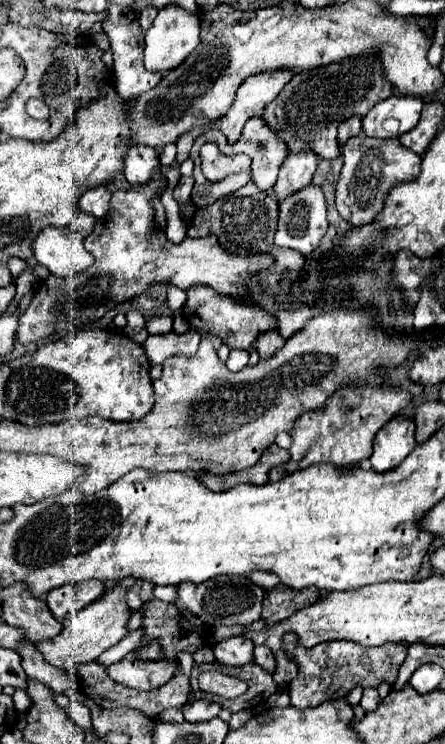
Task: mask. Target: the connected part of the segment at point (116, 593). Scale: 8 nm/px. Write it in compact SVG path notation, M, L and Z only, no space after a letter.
M133 578L121 580L117 584L117 588L107 590L107 594L103 598L93 602L85 610L79 610L79 612L73 612L71 616L67 616L65 622L63 622L63 630L59 632L57 638L49 638L49 640L35 644L35 648L43 654L45 662L49 662L51 666L63 668L63 670L75 670L79 664L97 660L107 648L111 648L121 638L125 638L127 636L125 626L127 626L127 620L129 620L129 616L127 616L129 608L125 604L127 588L135 588Z

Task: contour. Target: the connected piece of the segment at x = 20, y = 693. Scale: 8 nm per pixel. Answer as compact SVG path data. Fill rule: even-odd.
M16 689L12 697L14 708L19 712L26 712L31 706L31 700L26 690Z

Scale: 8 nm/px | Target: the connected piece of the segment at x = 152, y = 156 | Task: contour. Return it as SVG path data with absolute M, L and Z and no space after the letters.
M135 144L125 156L125 168L123 168L125 178L133 186L145 184L151 178L151 174L157 168L157 164L159 164L157 156L159 154L157 154L155 148L145 148L145 146Z

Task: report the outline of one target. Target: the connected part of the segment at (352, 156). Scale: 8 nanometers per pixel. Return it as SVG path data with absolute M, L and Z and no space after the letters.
M367 136L351 138L343 148L343 170L337 182L337 210L351 226L377 220L387 192L401 182L415 180L421 172L421 156L403 148L399 140L377 140Z

